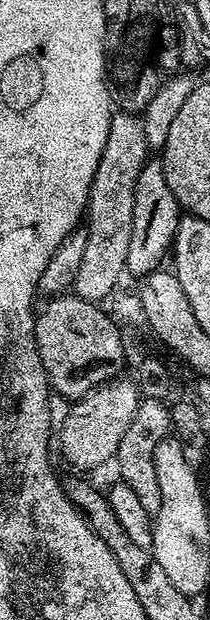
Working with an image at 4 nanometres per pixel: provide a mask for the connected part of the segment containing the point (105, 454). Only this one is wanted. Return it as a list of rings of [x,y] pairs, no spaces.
[[[126,377],[115,378],[93,389],[86,396],[79,398],[69,408],[66,419],[59,433],[59,454],[74,467],[75,470],[92,469],[115,456],[122,435],[128,433],[140,402],[137,384]]]

